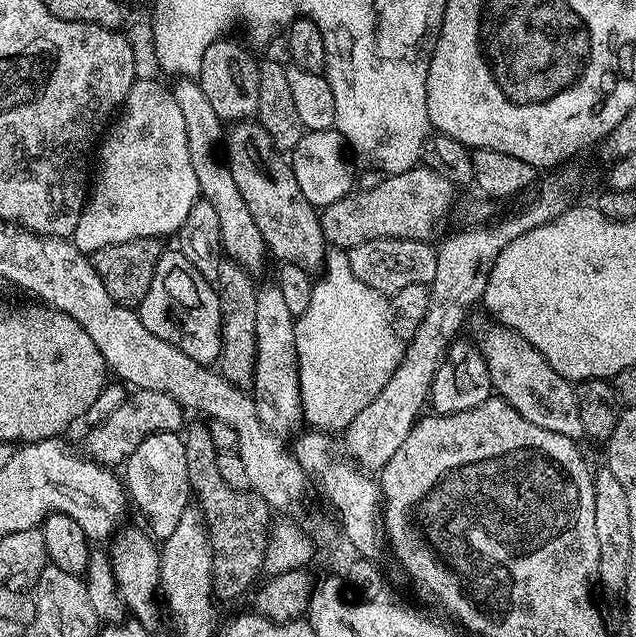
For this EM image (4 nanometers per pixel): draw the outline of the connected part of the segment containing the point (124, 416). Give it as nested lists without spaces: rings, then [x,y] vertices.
[[[132,390],[122,405],[103,423],[96,423],[87,435],[90,458],[104,465],[126,464],[127,458],[145,441],[145,437],[162,431],[182,432],[185,427],[185,408],[167,392]]]

